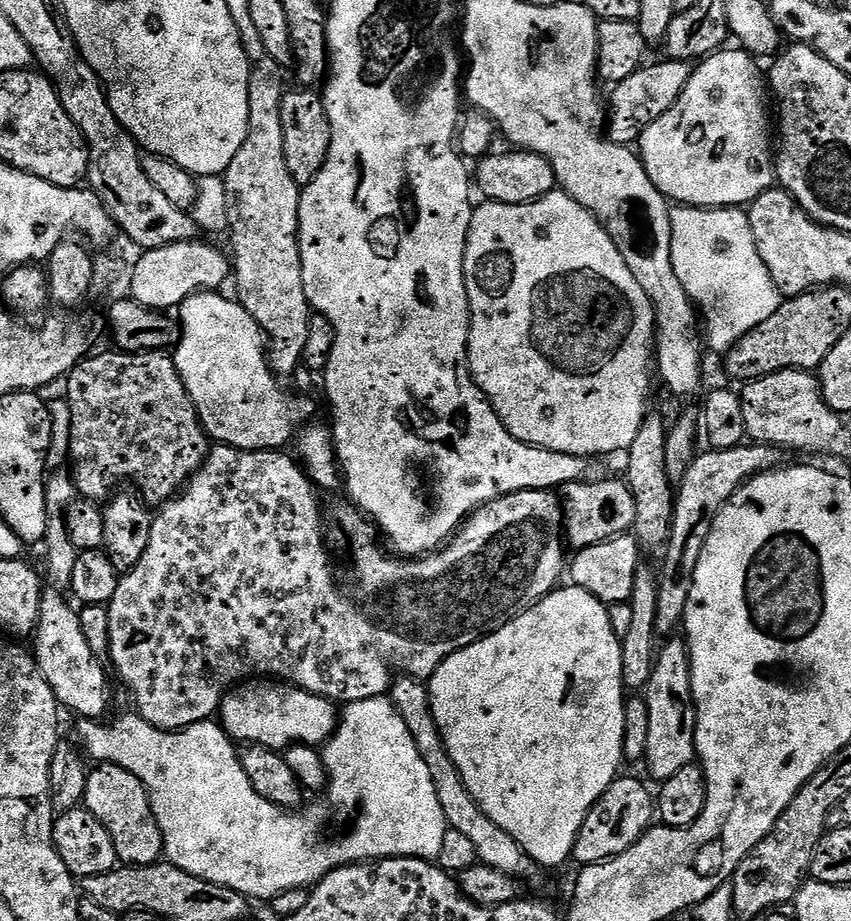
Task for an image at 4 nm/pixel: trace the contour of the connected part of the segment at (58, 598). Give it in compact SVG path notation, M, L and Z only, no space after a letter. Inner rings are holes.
M50 590L43 593L40 606L39 624L34 631L36 648L34 655L42 678L50 682L61 709L77 712L77 717L85 720L103 721L108 712L108 703L112 700L112 688L108 685L108 672L103 659L95 656L82 634L80 613L64 601L63 591ZM104 664L105 668L104 669Z

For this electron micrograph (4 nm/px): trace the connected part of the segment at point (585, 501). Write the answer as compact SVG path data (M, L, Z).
M623 479L596 480L593 484L588 483L565 484L562 488L563 531L566 533L567 543L571 547L573 544L573 549L576 550L631 533L636 522L634 494Z

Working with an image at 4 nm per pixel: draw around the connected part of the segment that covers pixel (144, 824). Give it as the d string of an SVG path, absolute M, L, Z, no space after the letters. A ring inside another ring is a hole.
M97 763L89 771L82 804L106 826L121 865L146 866L157 863L164 856L164 835L156 821L148 787L130 770L117 764Z

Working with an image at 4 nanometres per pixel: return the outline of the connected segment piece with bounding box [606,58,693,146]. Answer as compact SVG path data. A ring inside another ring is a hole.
M664 58L661 64L645 63L630 78L615 85L611 89L612 104L610 100L606 108L608 139L615 144L635 145L646 130L646 126L650 126L650 122L662 118L662 114L666 114L666 110L670 110L670 106L674 106L674 102L678 102L686 82L692 76L692 69L693 65L687 60Z

